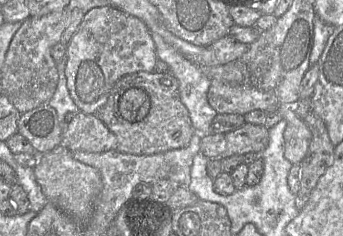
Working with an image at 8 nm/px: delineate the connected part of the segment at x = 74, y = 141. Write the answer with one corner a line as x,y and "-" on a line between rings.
78,113
64,131
63,146
70,151
103,153
117,148
117,138
97,115

